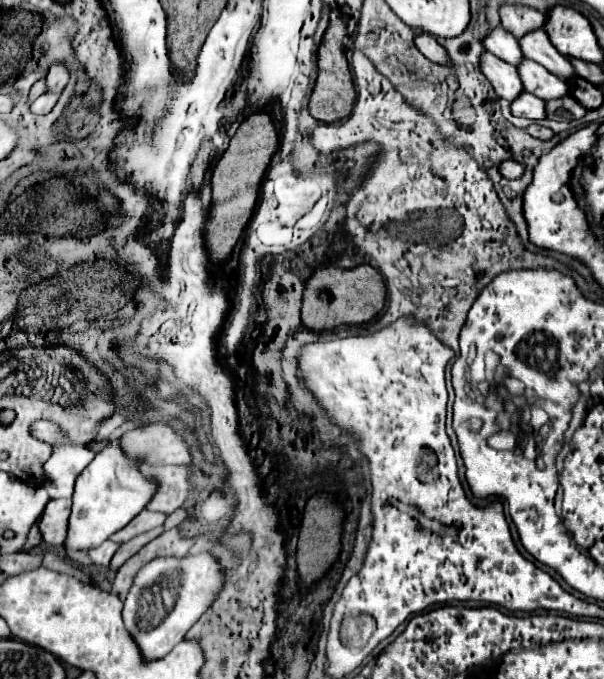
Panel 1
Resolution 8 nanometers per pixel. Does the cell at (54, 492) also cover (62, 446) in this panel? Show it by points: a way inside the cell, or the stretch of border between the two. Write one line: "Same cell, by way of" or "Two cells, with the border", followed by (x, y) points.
Same cell, by way of (59, 493)

